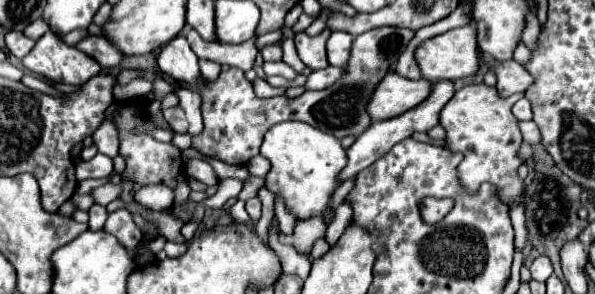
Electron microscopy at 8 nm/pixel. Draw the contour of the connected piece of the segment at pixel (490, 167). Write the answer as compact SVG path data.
M470 84L456 92L456 96L442 108L440 124L446 128L448 148L452 152L462 152L464 160L458 166L460 182L464 188L478 190L482 182L490 182L498 188L498 196L506 202L520 202L524 196L524 182L518 176L518 148L522 144L522 134L518 120L512 114L512 106L524 94L512 94L508 98L498 96L496 88L486 84Z

